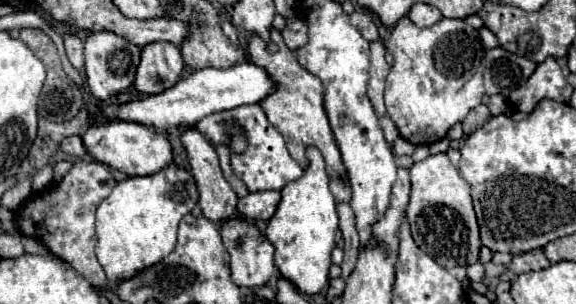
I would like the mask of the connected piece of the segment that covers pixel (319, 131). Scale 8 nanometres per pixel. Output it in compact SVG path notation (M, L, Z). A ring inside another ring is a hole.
M271 28L271 44L277 46L275 52L269 52L267 46L269 42L265 42L259 36L251 36L249 44L247 44L247 56L249 62L263 68L271 80L275 80L275 92L267 94L259 106L263 108L263 112L267 114L267 120L281 132L281 136L285 138L287 150L291 152L291 158L297 160L303 168L307 168L307 158L305 158L305 146L313 144L321 150L325 164L327 164L327 174L331 178L345 178L345 166L341 162L341 154L339 148L333 140L329 122L327 122L327 114L323 110L323 84L319 82L319 78L315 78L313 74L309 74L305 68L299 66L299 62L293 58L293 52L285 46L281 32L277 28Z

